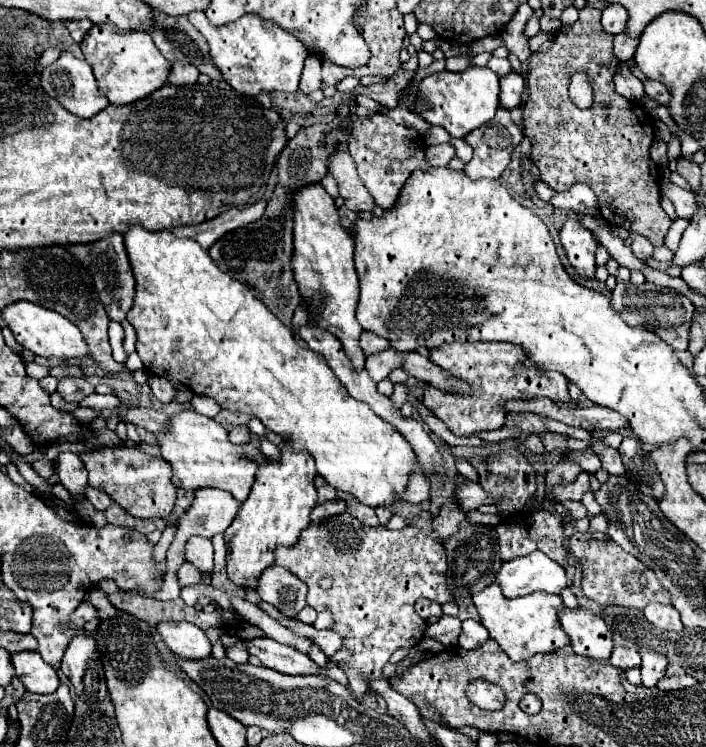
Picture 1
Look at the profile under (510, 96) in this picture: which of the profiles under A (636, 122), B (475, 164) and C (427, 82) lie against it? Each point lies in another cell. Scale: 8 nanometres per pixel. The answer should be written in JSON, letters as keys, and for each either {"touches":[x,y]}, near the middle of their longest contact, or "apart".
{"A":{"touches":[525,90]},"B":{"touches":[505,107]},"C":{"touches":[499,91]}}

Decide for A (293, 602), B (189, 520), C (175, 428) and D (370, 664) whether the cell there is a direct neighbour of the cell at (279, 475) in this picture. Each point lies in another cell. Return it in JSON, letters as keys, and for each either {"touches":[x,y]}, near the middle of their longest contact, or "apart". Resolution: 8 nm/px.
{"A":{"touches":[262,573]},"B":{"touches":[233,518]},"C":{"touches":[253,480]},"D":{"touches":[290,545]}}

